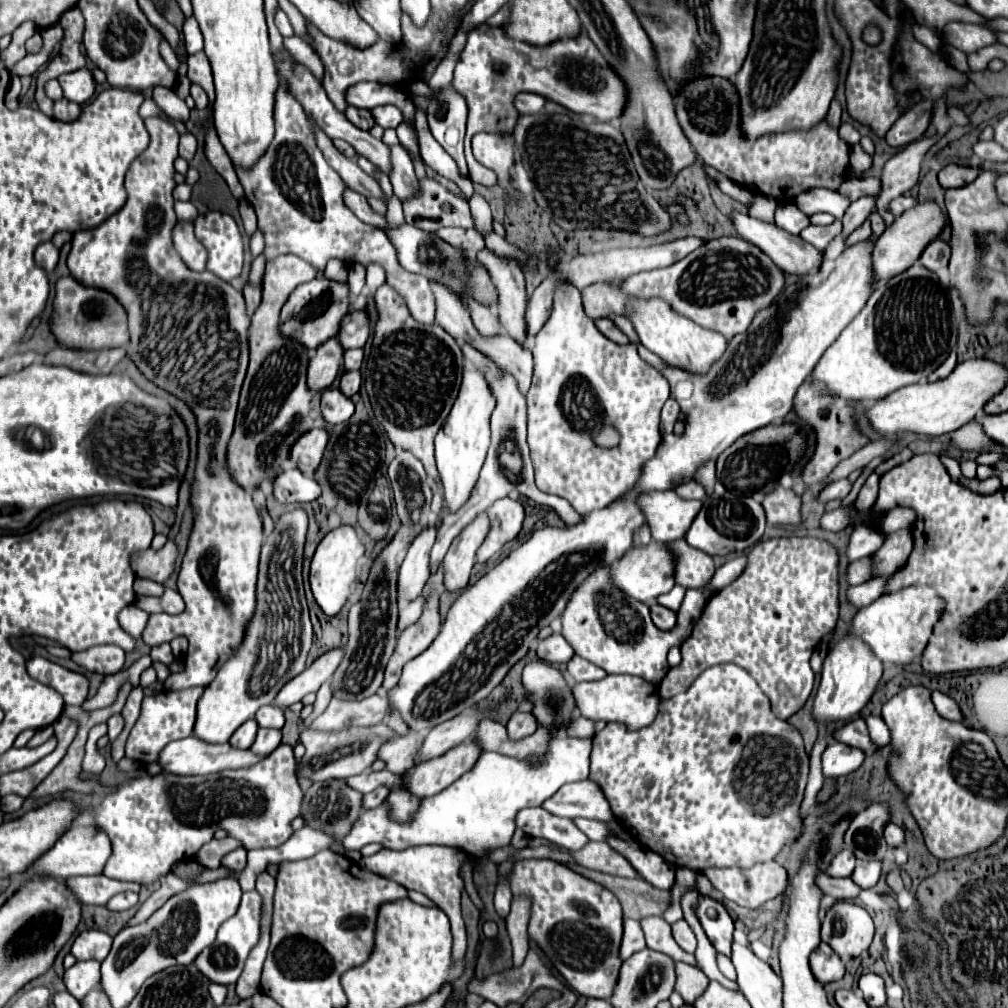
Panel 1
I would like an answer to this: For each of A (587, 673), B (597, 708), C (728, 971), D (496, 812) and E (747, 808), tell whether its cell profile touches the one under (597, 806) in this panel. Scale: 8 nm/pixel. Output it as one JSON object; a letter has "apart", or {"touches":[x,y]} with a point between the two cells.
{"A":"apart","B":"apart","C":"apart","D":{"touches":[561,786]},"E":{"touches":[610,807]}}

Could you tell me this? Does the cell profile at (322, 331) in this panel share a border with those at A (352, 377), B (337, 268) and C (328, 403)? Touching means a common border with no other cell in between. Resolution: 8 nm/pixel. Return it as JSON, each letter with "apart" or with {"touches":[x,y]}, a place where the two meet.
{"A":"apart","B":{"touches":[335,280]},"C":"apart"}

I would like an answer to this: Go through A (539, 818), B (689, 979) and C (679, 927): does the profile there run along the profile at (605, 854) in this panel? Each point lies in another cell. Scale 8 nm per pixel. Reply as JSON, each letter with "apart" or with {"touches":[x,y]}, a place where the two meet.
{"A":{"touches":[580,848]},"B":"apart","C":"apart"}

